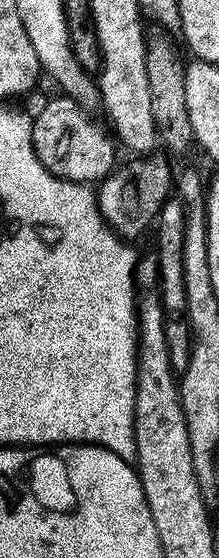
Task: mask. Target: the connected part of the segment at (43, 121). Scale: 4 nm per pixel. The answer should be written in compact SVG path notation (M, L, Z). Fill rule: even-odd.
M57 95L32 117L32 143L40 163L65 181L101 183L116 168L115 142L109 141L101 127L91 119L91 114L72 98ZM114 144L114 145L113 145Z

